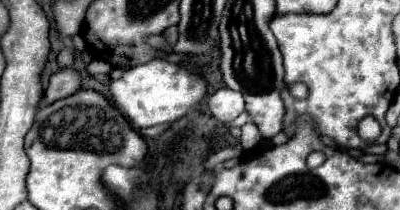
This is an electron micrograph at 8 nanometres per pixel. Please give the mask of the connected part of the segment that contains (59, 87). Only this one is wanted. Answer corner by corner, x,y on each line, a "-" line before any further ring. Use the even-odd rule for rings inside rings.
69,67
67,69
59,69
49,79
49,85
47,85
45,93
43,93
41,107
51,105
57,99
65,99
65,97
73,95
75,91
79,91
79,87
81,87
81,79
79,79
79,73
75,69
69,69

